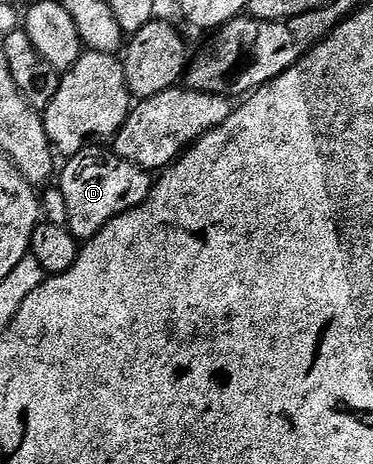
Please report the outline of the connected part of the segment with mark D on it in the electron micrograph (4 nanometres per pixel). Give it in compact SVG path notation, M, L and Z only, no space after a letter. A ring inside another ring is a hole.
M90 151L85 155L69 158L63 169L61 166L60 176L57 178L59 181L56 181L57 188L64 195L64 204L68 207L68 219L65 226L79 243L85 243L95 237L106 224L116 219L116 215L124 215L124 211L132 211L140 207L150 198L150 191L155 182L155 178L147 170L142 169L136 163L128 163L128 159L120 159L112 151L94 152Z

